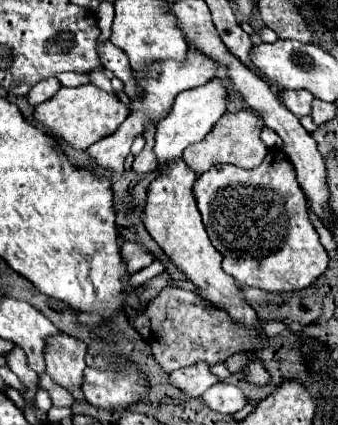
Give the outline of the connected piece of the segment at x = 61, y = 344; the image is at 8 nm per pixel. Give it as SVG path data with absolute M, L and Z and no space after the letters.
M57 333L53 337L47 337L45 347L45 365L47 373L65 389L69 389L75 397L75 401L83 401L83 393L79 389L85 369L85 343L65 335Z

